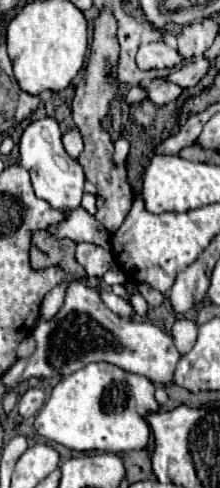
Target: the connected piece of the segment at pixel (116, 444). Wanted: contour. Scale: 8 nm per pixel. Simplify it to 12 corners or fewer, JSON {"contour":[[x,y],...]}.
{"contour":[[90,363],[34,427],[76,451],[146,447],[154,383]]}

